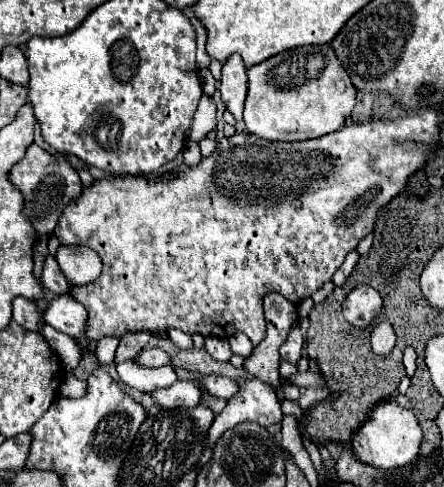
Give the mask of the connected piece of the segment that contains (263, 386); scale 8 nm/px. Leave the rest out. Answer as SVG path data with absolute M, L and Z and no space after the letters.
M238 378L236 382L238 382L238 392L228 400L226 408L214 418L210 426L208 440L206 440L208 450L220 438L220 434L226 428L232 428L236 422L256 420L262 426L282 422L280 400L266 382L258 378L252 378L252 380Z

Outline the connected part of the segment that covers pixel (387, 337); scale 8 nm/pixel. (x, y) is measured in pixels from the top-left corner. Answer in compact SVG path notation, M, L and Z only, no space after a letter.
M390 322L376 324L374 330L372 330L372 350L374 350L374 354L386 356L386 354L390 354L394 344L396 344L396 334L394 334Z

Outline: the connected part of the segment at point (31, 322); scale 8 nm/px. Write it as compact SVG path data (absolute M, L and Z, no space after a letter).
M16 298L14 300L14 322L18 322L22 328L30 332L42 332L42 324L44 324L42 310L32 300Z

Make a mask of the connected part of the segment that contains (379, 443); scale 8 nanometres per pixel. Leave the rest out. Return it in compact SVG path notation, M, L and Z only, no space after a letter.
M394 402L376 404L368 414L368 418L364 420L364 424L350 438L354 458L378 470L394 470L410 464L418 456L420 444L422 444L422 430L418 418L414 416L412 410L406 410Z

